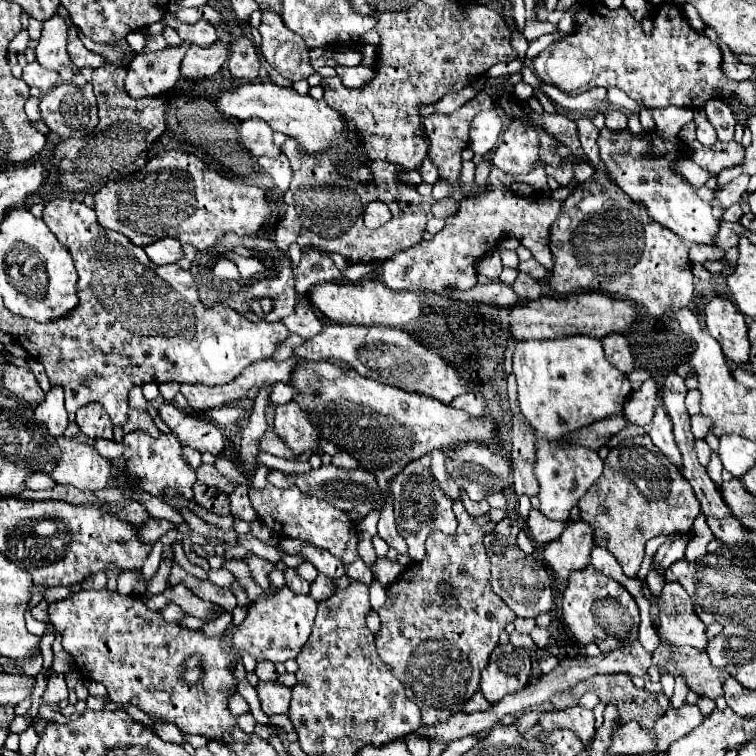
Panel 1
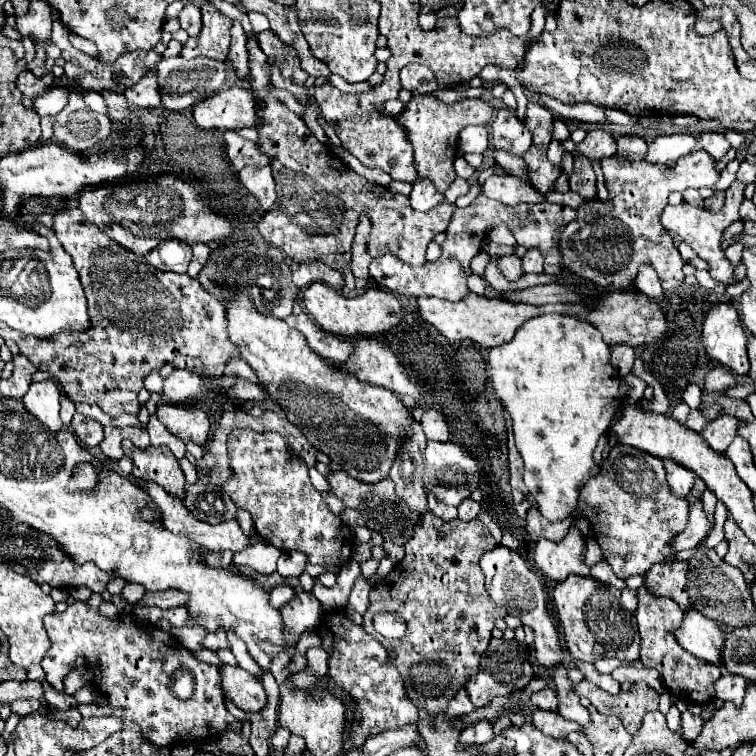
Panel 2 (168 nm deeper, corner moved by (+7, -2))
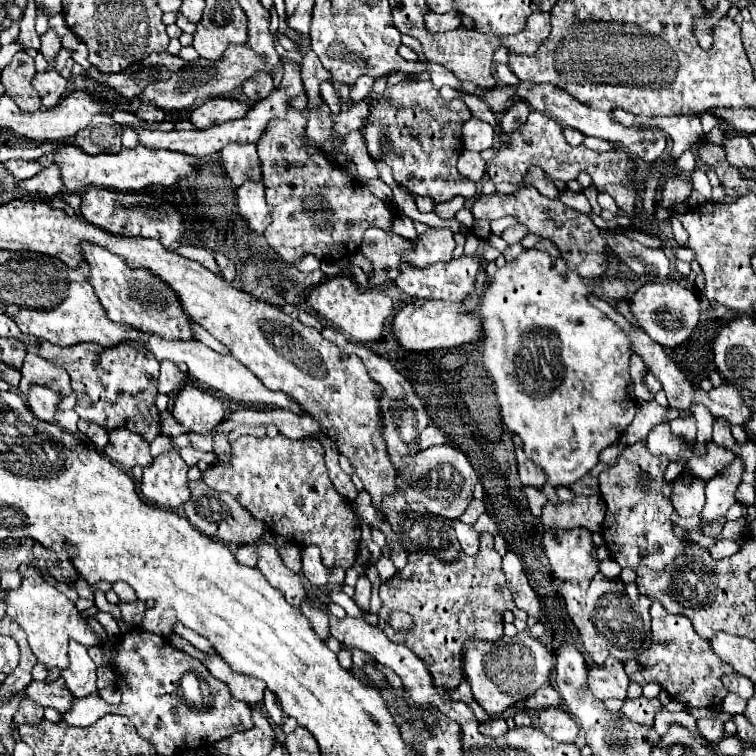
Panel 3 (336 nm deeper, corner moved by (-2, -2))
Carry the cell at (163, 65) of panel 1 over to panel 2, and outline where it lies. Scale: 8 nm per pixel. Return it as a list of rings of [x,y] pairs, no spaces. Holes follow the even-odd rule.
[[[150,69],[136,85],[124,91],[128,105],[138,109],[152,109],[160,105],[160,93],[156,83],[156,69]]]

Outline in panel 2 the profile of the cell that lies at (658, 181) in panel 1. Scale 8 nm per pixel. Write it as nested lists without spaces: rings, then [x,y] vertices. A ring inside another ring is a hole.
[[[734,181],[734,183],[728,187],[728,191],[726,191],[726,203],[724,203],[724,207],[722,207],[718,213],[700,209],[700,207],[692,207],[692,205],[688,205],[688,203],[680,203],[680,205],[676,205],[676,207],[670,207],[670,205],[668,205],[668,207],[664,209],[662,219],[660,219],[660,223],[664,225],[666,231],[678,235],[684,243],[688,243],[688,245],[696,251],[696,255],[698,255],[702,261],[706,261],[706,263],[710,265],[710,267],[708,267],[708,273],[712,275],[714,281],[718,281],[718,283],[722,283],[722,285],[738,283],[738,279],[736,279],[736,275],[734,275],[734,267],[732,267],[730,261],[726,259],[726,255],[724,255],[724,251],[722,251],[720,245],[722,245],[722,235],[724,235],[724,231],[726,231],[732,223],[740,221],[738,209],[740,209],[740,203],[744,201],[744,189],[746,189],[746,183],[744,183],[744,181]]]

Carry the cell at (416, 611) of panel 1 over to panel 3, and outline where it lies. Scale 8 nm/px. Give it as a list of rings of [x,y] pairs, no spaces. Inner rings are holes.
[[[481,533],[479,539],[479,551],[477,555],[467,555],[459,553],[457,559],[453,561],[441,561],[437,555],[431,553],[409,553],[407,565],[397,571],[389,581],[385,581],[379,589],[381,597],[381,609],[379,609],[379,629],[387,629],[387,617],[393,607],[405,607],[407,613],[413,615],[415,619],[415,629],[411,633],[393,633],[389,631],[389,637],[393,635],[393,641],[399,641],[407,645],[429,669],[433,683],[439,691],[449,693],[457,689],[457,685],[463,681],[463,649],[465,643],[475,639],[475,641],[495,641],[503,635],[503,613],[507,609],[515,609],[513,595],[507,589],[503,571],[501,571],[501,555],[493,547],[493,537],[491,533]]]

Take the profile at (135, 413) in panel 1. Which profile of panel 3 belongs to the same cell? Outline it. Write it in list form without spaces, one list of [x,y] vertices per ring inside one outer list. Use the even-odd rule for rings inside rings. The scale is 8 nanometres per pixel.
[[[125,427],[113,429],[109,433],[109,445],[103,449],[103,453],[113,463],[125,469],[131,469],[135,465],[149,467],[149,463],[153,461],[149,453],[149,443],[139,433],[133,433]]]

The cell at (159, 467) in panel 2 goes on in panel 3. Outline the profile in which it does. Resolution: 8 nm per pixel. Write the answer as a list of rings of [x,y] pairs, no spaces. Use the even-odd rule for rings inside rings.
[[[177,451],[161,453],[149,467],[143,469],[141,493],[151,503],[167,509],[183,507],[191,495],[187,469],[187,463]]]

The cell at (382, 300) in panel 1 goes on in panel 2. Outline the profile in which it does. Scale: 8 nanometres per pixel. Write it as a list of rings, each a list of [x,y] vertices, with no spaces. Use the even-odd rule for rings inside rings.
[[[322,281],[312,283],[306,291],[304,291],[304,307],[308,311],[308,315],[328,333],[338,335],[338,337],[370,337],[370,335],[378,335],[378,333],[386,333],[388,329],[396,327],[402,319],[402,305],[400,301],[380,289],[368,289],[364,295],[358,295],[354,299],[348,299],[344,295],[340,295],[336,289],[328,287]]]

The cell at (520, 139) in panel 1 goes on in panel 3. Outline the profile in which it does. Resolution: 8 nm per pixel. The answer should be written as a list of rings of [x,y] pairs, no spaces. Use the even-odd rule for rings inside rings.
[[[515,101],[515,103],[507,109],[507,113],[501,117],[501,129],[503,129],[505,133],[513,133],[513,131],[521,129],[523,123],[527,121],[527,115],[529,115],[527,103]]]

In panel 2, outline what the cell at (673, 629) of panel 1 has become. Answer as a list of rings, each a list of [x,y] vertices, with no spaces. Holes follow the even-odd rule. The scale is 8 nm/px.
[[[688,611],[680,629],[676,629],[678,643],[698,659],[704,659],[714,665],[722,665],[722,647],[724,647],[724,631],[708,617],[698,611]]]

